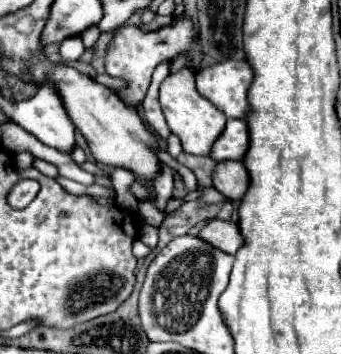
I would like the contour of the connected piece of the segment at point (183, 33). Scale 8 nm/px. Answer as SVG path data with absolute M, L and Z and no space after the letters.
M177 17L169 27L163 27L159 31L151 31L151 33L143 33L139 27L125 25L115 33L115 39L109 45L109 53L107 53L107 59L105 59L105 69L111 77L121 77L129 83L129 87L125 91L119 91L119 95L129 105L139 105L143 101L145 93L147 93L149 83L151 83L153 69L161 61L171 61L179 53L189 53L189 65L191 67L195 67L201 59L201 51L199 51L199 43L195 39L195 33L193 33L191 19Z

